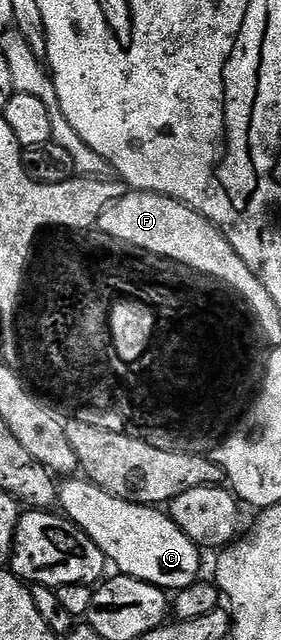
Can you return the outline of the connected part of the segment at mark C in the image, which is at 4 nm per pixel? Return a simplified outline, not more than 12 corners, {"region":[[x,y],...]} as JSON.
{"region":[[87,479],[63,516],[121,574],[165,591],[201,580],[200,546],[163,508]]}

